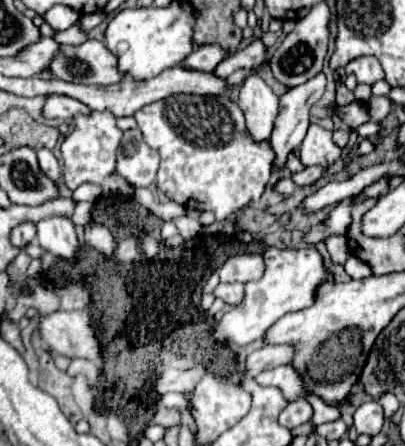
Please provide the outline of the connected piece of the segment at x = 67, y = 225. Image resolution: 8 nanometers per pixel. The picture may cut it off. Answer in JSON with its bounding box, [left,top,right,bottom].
[38,217,80,263]

